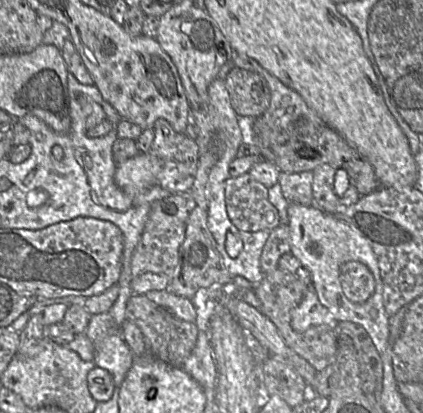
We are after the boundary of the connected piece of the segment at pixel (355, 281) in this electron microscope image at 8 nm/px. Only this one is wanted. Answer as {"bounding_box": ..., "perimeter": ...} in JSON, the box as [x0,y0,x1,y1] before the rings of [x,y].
{"bounding_box":[340,261,375,303],"perimeter":[[[346,261],[340,266],[340,284],[344,295],[353,303],[363,303],[375,290],[375,279],[359,261]]]}

